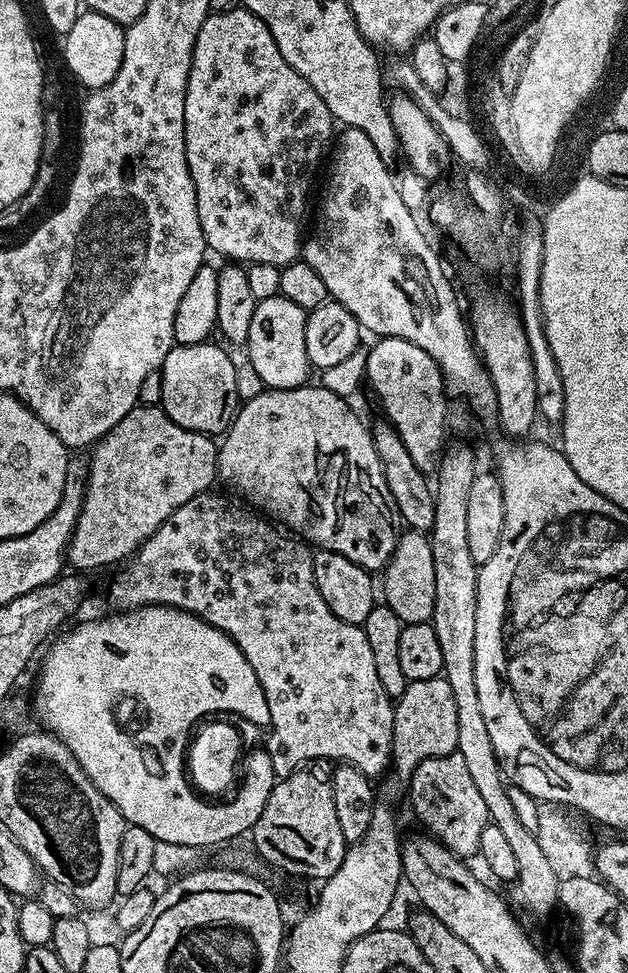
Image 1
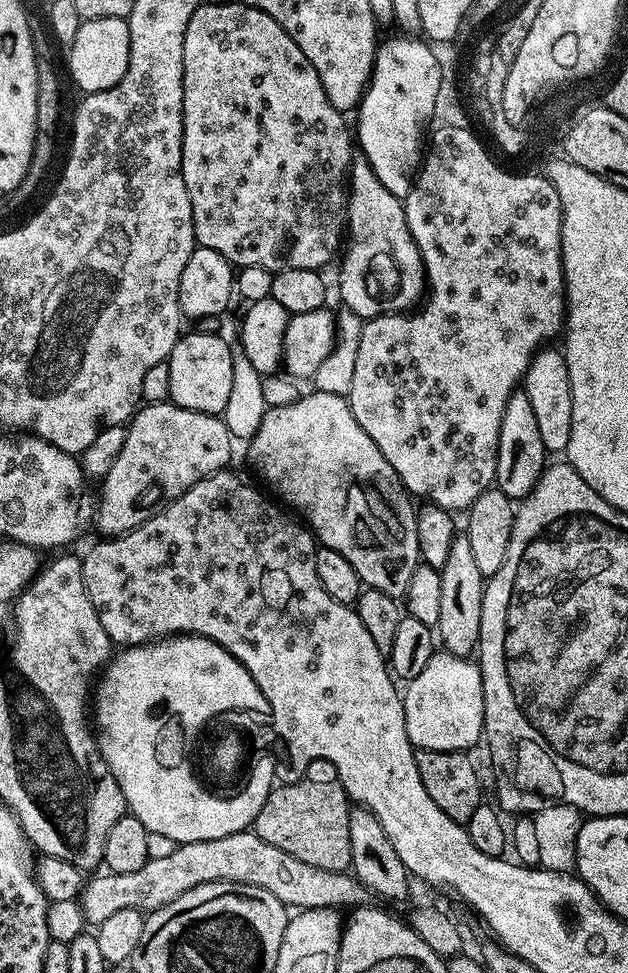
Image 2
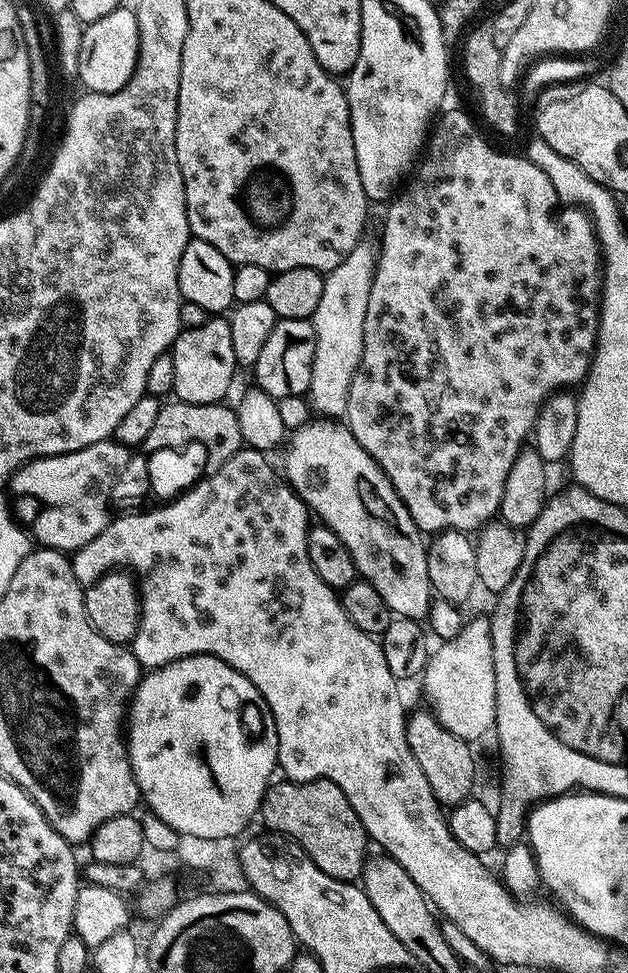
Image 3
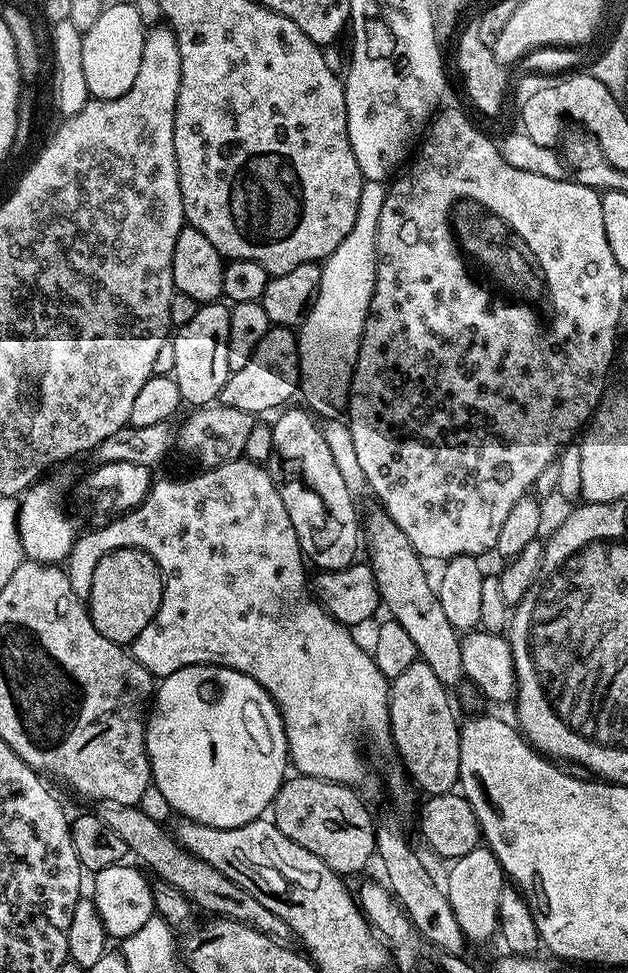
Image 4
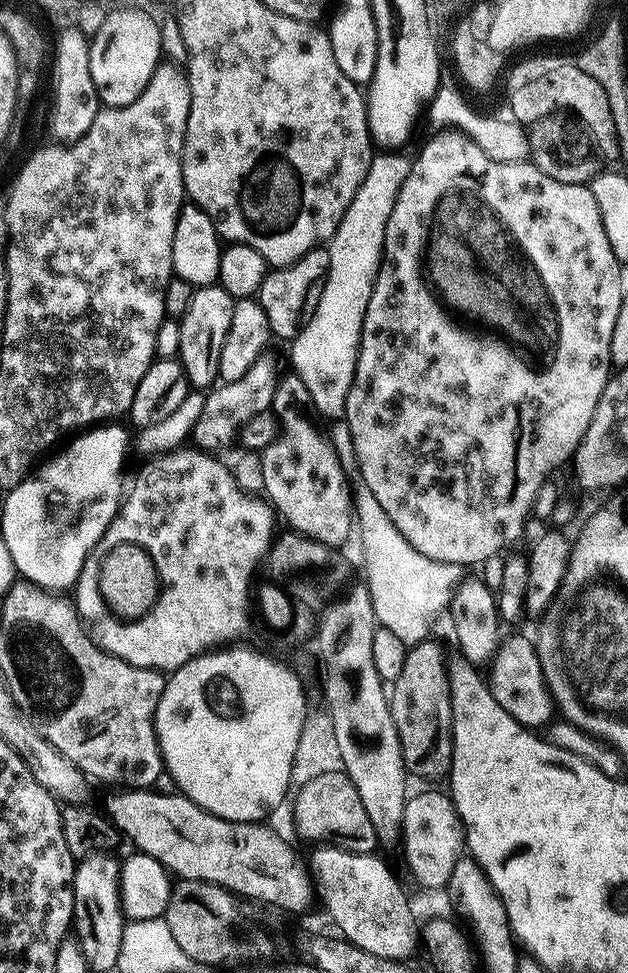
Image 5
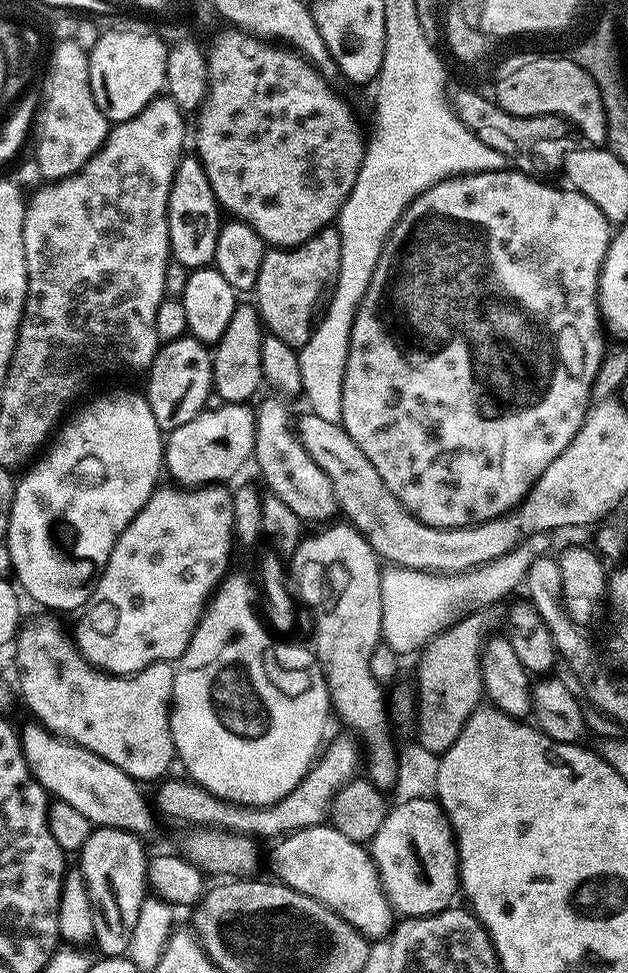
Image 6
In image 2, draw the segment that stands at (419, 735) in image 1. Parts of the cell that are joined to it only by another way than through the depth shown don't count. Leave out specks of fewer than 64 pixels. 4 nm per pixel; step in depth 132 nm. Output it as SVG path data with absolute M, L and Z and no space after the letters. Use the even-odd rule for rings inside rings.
M435 651L426 669L410 680L401 700L407 737L419 751L469 751L481 741L484 731L485 698L479 665L467 657Z

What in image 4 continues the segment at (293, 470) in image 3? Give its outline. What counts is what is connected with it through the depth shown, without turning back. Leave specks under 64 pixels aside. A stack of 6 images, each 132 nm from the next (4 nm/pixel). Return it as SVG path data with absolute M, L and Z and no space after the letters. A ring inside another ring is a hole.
M375 510L366 516L366 552L370 557L370 563L374 570L374 578L378 582L378 590L380 591L380 599L385 609L389 608L391 619L397 620L406 630L406 634L410 634L417 653L430 666L430 670L434 670L434 674L438 674L438 678L445 686L453 686L464 676L464 667L462 666L462 650L460 649L460 636L454 626L450 626L446 614L442 611L440 605L440 597L437 596L433 581L428 581L428 576L424 573L426 567L425 561L414 550L414 546L410 546L410 542L406 538L406 534L402 534L402 530L398 530L396 523L391 520L382 510Z

